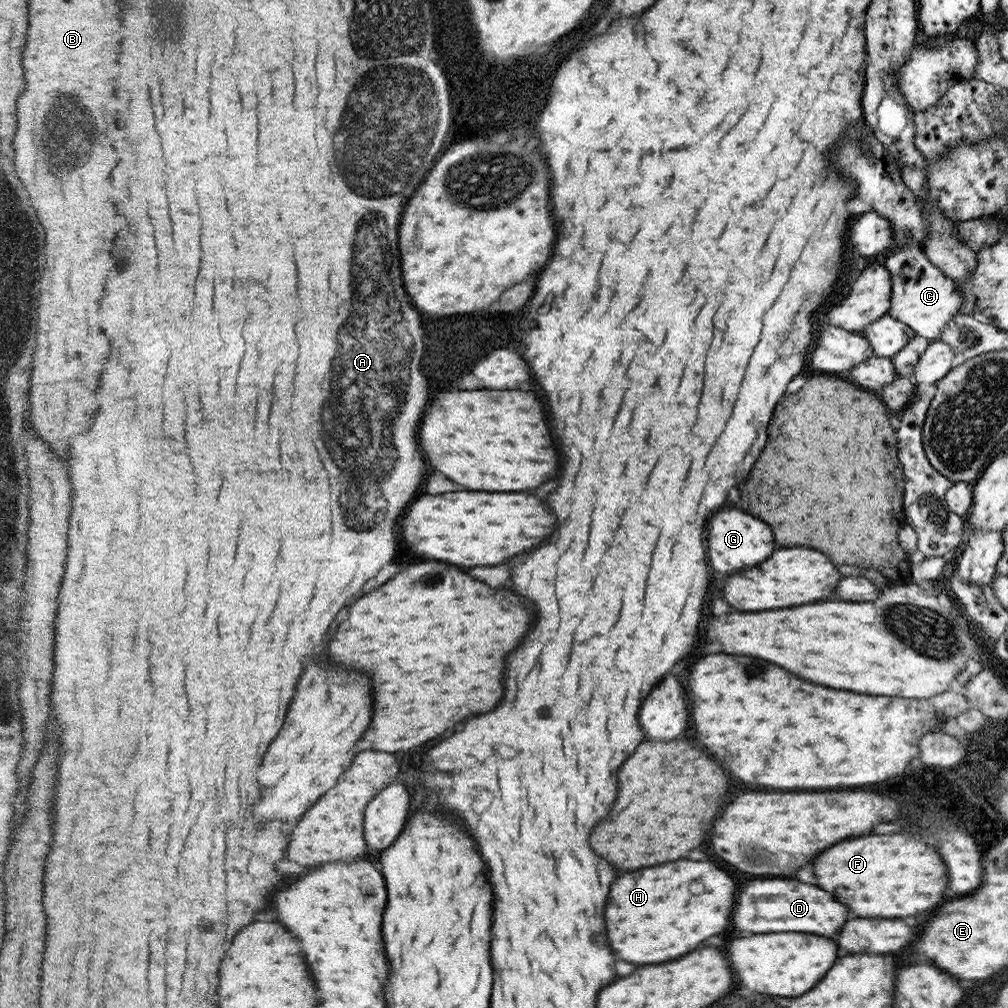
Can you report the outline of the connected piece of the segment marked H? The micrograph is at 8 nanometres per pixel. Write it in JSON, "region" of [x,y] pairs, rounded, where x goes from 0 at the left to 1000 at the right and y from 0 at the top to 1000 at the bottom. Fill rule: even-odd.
{"region":[[[671,853],[629,863],[613,871],[609,883],[605,883],[601,923],[615,952],[629,956],[663,954],[692,940],[700,931],[714,927],[724,917],[728,889],[728,873],[704,855]],[[687,875],[698,875],[700,883],[692,889],[685,887],[683,879]]]}

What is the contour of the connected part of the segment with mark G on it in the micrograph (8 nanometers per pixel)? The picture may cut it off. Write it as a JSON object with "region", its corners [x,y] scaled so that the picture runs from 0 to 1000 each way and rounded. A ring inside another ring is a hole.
{"region":[[[716,506],[708,510],[708,514],[701,519],[702,530],[698,542],[702,544],[704,562],[716,569],[728,569],[738,563],[746,563],[758,558],[768,548],[768,532],[762,520],[756,516],[738,510],[734,506]]]}

